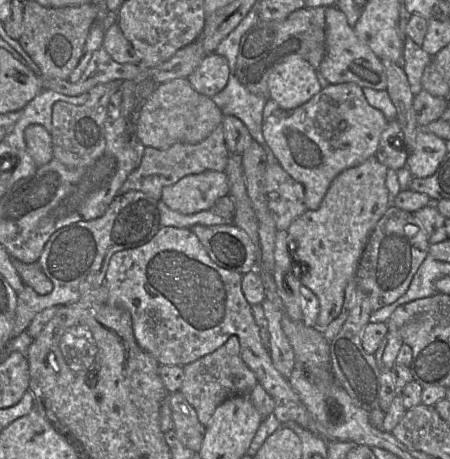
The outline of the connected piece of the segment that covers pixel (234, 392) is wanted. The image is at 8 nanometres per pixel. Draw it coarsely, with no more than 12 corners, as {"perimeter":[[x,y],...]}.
{"perimeter":[[230,337],[184,365],[180,393],[205,427],[258,383]]}

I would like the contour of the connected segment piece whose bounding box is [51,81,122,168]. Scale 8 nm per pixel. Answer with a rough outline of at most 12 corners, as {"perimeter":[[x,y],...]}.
{"perimeter":[[120,81],[96,85],[83,105],[53,105],[54,158],[90,163],[106,145],[104,124]]}

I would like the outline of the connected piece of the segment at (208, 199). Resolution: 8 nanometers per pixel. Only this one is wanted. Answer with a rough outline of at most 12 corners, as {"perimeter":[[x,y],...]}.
{"perimeter":[[205,171],[163,188],[161,201],[188,215],[229,196],[226,174]]}

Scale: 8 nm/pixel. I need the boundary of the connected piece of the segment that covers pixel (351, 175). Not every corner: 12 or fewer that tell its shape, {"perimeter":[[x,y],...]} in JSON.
{"perimeter":[[376,157],[341,172],[288,227],[291,266],[318,298],[315,329],[392,203]]}

